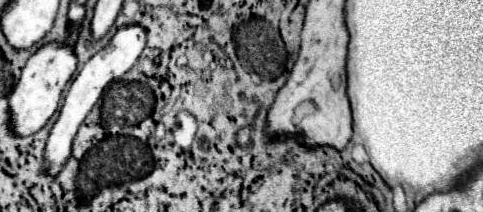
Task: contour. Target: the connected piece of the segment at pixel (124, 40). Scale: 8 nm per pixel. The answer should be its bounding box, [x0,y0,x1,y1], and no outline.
[43,26,145,178]

